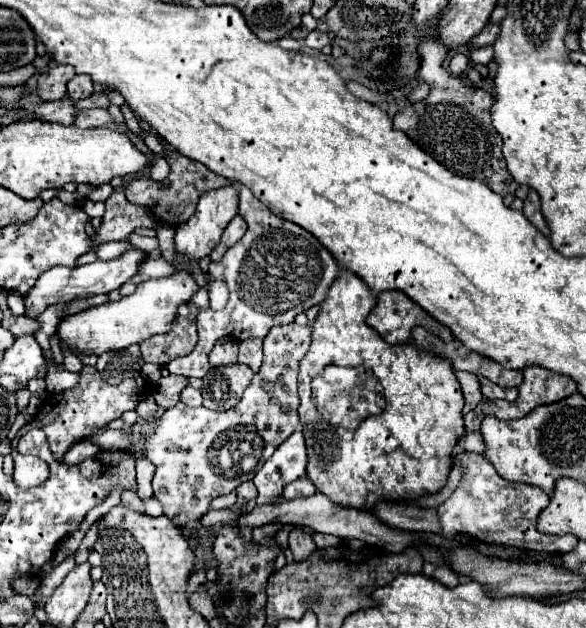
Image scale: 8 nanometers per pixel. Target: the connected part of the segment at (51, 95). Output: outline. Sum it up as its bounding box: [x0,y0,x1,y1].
[38,66,74,100]

